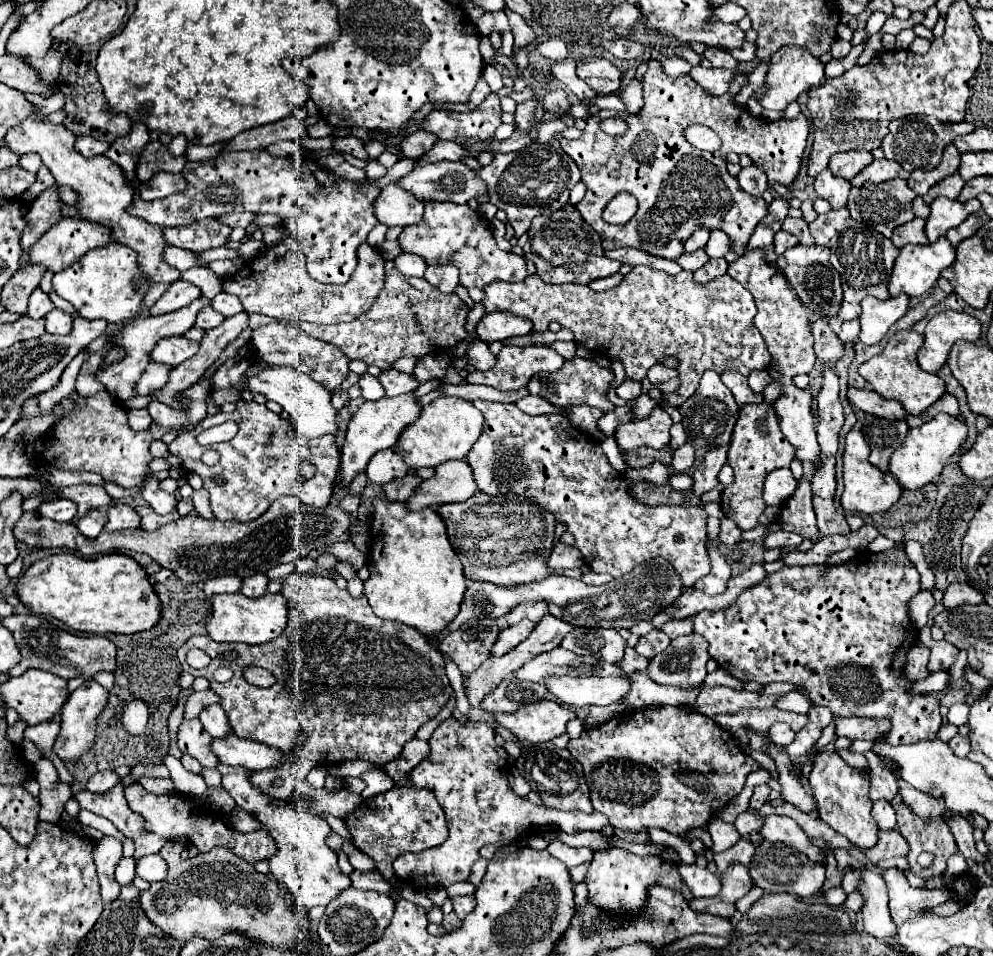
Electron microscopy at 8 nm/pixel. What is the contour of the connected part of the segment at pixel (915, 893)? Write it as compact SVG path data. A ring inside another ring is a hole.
M887 868L881 872L881 878L887 884L887 894L889 894L889 910L891 918L897 926L903 922L915 918L921 914L921 910L929 906L937 906L949 900L947 896L947 884L943 890L933 890L933 902L925 902L925 890L911 888L907 878L901 874L899 868Z

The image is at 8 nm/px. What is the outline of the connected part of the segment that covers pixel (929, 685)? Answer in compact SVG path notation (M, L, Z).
M949 670L933 672L933 674L929 674L925 680L919 680L913 688L915 688L915 692L931 692L931 694L933 694L933 692L941 692L941 690L947 688L949 678L951 678Z

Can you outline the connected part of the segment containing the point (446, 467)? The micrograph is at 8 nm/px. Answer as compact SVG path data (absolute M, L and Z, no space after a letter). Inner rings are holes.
M447 460L429 480L423 480L417 492L407 500L407 506L421 510L425 506L441 506L449 502L465 502L477 492L473 470L467 460Z

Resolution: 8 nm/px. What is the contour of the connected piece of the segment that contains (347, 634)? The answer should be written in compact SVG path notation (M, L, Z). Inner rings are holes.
M293 572L283 582L281 594L287 598L289 620L285 630L275 640L267 644L259 644L259 646L245 646L245 644L215 642L209 636L193 636L177 650L177 658L185 672L193 676L205 676L209 680L211 690L221 696L221 706L229 718L231 732L237 734L239 738L267 744L269 748L279 750L287 758L289 752L297 748L295 746L297 730L303 728L307 732L307 744L299 750L299 762L283 764L277 768L273 766L269 770L251 774L251 780L261 790L281 800L289 800L295 786L301 780L305 780L309 770L315 766L329 768L343 760L355 760L355 758L369 760L373 764L387 764L395 760L401 754L403 744L415 738L417 730L439 714L439 710L445 706L445 702L453 694L453 688L445 674L445 662L439 650L431 648L431 644L421 632L417 632L415 628L407 628L401 622L377 618L365 598L361 600L351 598L347 590L337 588L335 580L329 574ZM191 648L199 648L207 656L211 656L211 664L205 666L203 670L191 668L185 662L185 654ZM225 650L235 650L239 658L235 662L221 660L221 654ZM219 666L231 668L233 678L223 684L215 682L213 672ZM245 666L261 666L269 670L277 682L271 688L251 686L243 680Z

